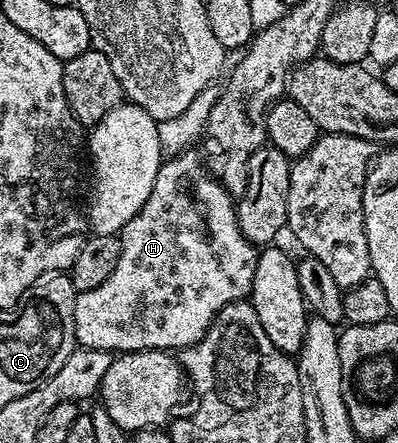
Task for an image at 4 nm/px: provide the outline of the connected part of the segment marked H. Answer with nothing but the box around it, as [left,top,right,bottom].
[74,148,258,352]

